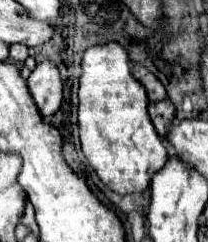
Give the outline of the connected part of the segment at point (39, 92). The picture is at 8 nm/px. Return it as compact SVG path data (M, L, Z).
M40 61L28 77L28 89L44 117L52 117L62 103L62 79L52 61Z

